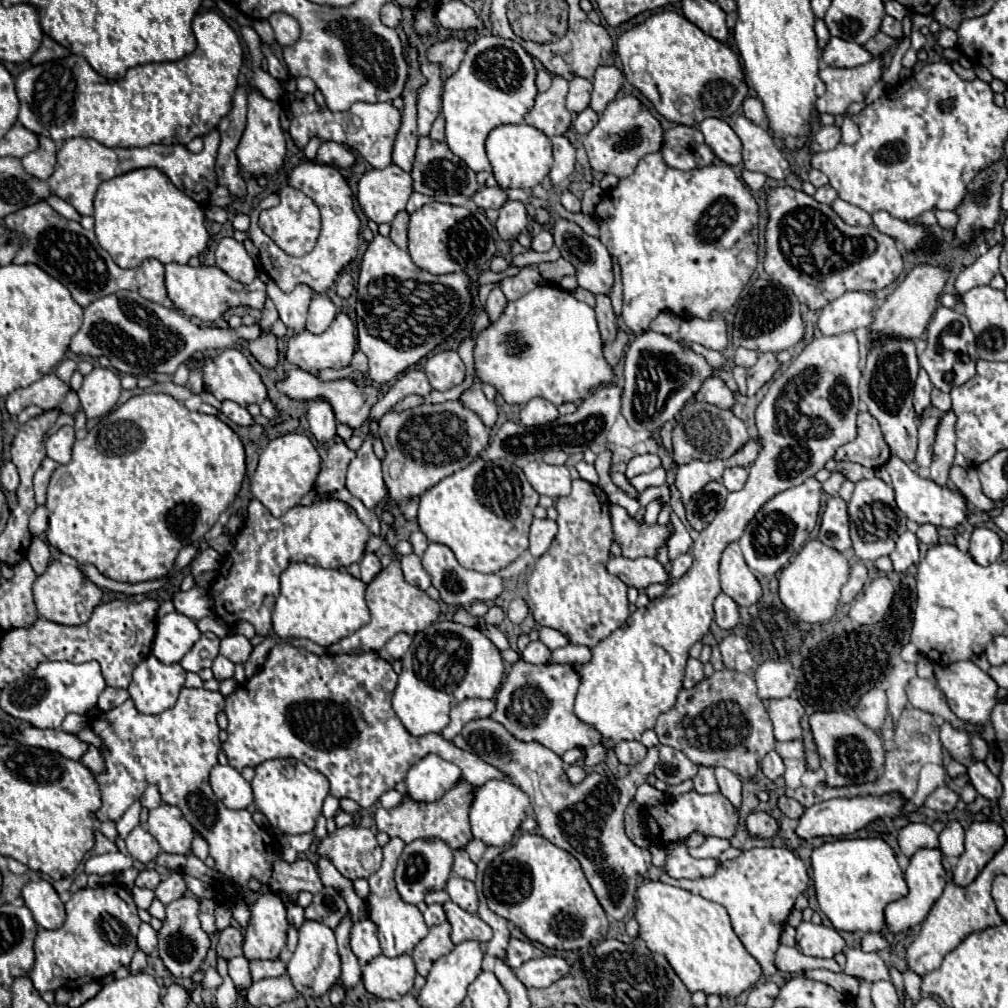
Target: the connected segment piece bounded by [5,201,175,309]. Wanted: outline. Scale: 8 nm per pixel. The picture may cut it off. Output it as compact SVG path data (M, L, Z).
M47 201L23 207L7 215L5 225L7 229L23 235L25 239L25 247L15 255L13 263L39 265L47 275L63 283L81 307L91 305L91 301L97 301L99 297L107 297L111 293L127 289L137 291L139 295L145 295L145 299L155 301L167 309L175 309L175 305L167 297L163 281L163 263L159 263L157 259L147 259L135 269L121 269L117 263L113 263L111 255L97 243L93 231L83 229L77 221L67 221L65 217L55 213Z

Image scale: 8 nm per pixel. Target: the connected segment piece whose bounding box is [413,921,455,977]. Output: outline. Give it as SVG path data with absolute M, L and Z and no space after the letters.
M449 921L441 923L441 925L435 925L429 929L427 937L421 939L417 943L417 947L413 949L413 959L415 959L415 965L417 965L417 971L427 977L427 973L431 971L431 965L433 965L433 957L443 957L447 953L451 953L451 949L455 947L451 943L451 925Z

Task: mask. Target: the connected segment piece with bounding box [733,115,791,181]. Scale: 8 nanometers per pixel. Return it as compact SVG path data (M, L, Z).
M737 117L737 135L743 143L743 163L749 171L761 171L771 179L783 181L791 175L791 167L781 151L775 147L771 135L747 117Z

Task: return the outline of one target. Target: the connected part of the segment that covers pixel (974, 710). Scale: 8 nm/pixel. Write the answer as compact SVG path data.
M957 661L951 665L935 665L935 679L939 689L945 693L951 711L961 719L975 727L987 725L991 709L997 705L997 689L999 685L991 679L989 673L981 671L973 661Z

